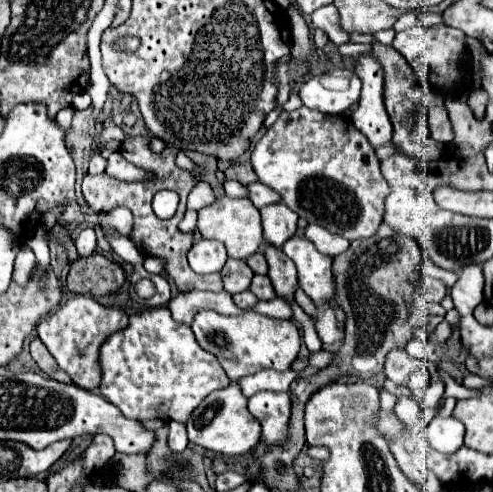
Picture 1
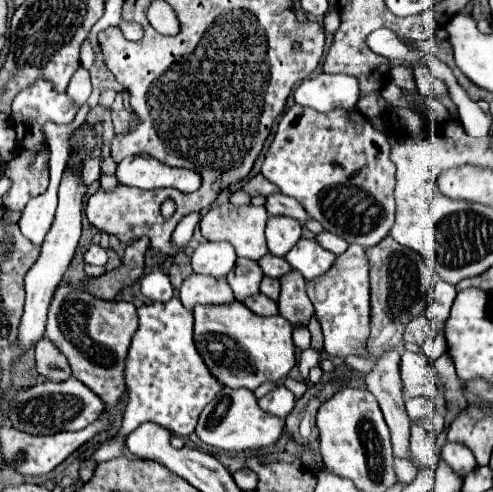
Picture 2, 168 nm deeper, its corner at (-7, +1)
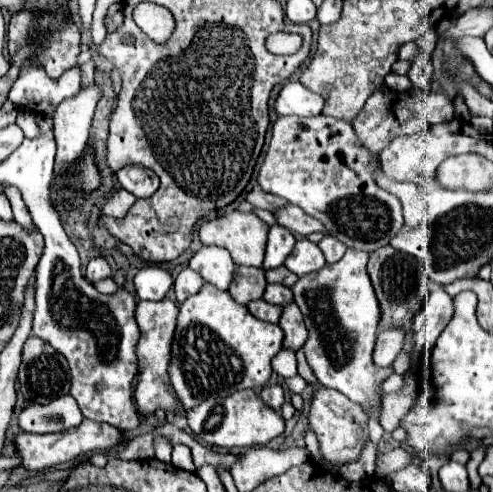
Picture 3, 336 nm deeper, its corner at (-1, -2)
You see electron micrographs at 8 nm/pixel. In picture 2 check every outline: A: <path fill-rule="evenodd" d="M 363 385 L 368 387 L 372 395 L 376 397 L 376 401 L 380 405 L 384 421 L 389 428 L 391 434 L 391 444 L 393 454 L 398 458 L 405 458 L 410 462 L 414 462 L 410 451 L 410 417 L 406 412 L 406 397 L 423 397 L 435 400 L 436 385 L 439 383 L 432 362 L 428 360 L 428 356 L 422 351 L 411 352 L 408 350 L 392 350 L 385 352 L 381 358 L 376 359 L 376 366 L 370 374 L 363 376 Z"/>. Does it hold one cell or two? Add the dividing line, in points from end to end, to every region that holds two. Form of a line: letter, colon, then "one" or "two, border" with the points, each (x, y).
A: two, border (401, 351), (398, 369), (402, 390), (406, 396)

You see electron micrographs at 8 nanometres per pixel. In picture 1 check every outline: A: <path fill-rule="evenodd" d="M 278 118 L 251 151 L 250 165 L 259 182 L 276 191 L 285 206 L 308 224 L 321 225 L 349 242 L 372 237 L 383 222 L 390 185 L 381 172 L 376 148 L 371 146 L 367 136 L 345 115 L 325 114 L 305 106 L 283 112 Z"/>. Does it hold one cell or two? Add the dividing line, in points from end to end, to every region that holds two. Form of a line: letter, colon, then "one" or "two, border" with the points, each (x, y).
A: one

